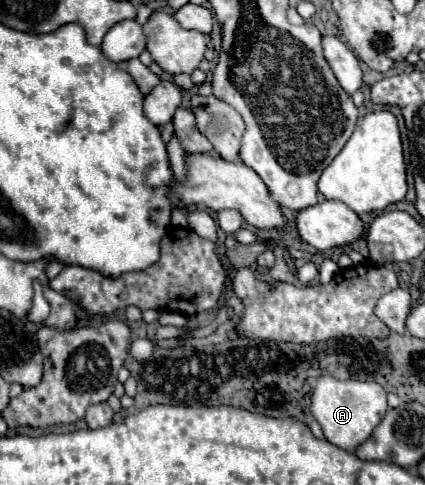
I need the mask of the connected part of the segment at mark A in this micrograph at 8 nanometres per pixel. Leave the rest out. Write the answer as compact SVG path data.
M334 376L318 378L310 404L310 412L316 418L316 422L322 426L326 440L350 452L370 438L372 430L380 424L386 410L388 410L386 390L380 384L360 382L360 380L338 380Z

